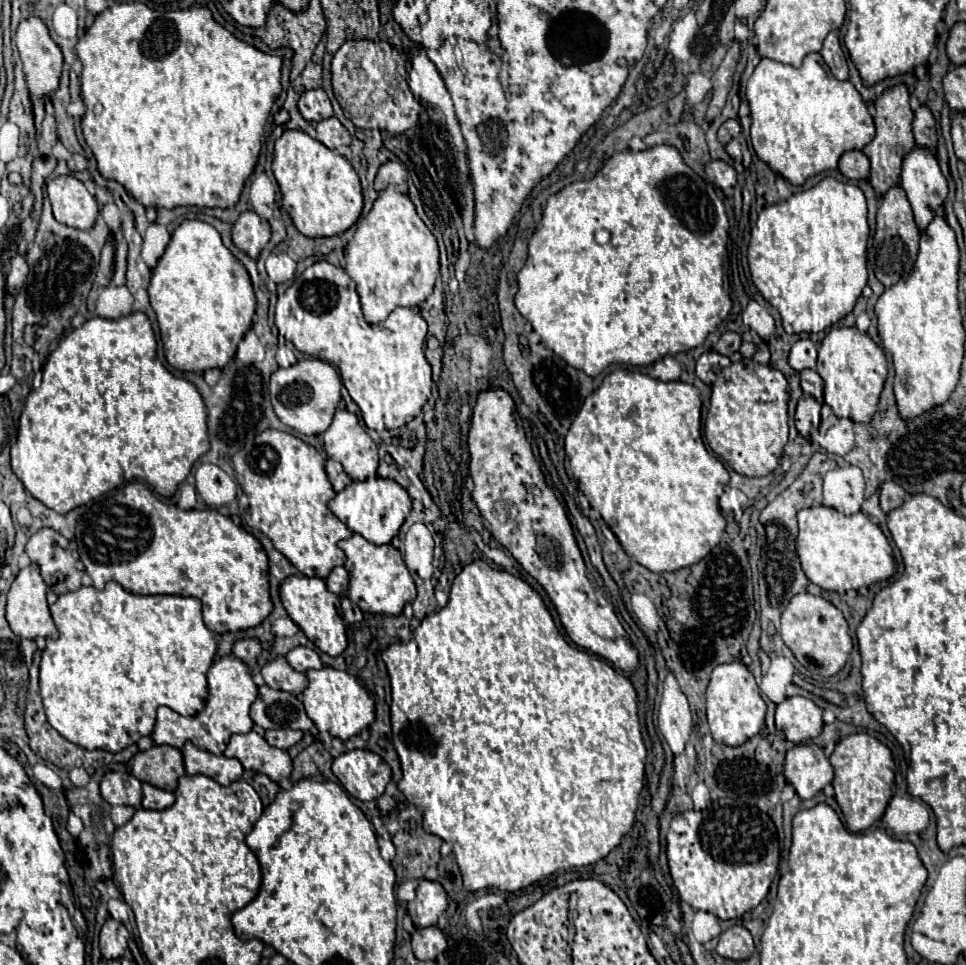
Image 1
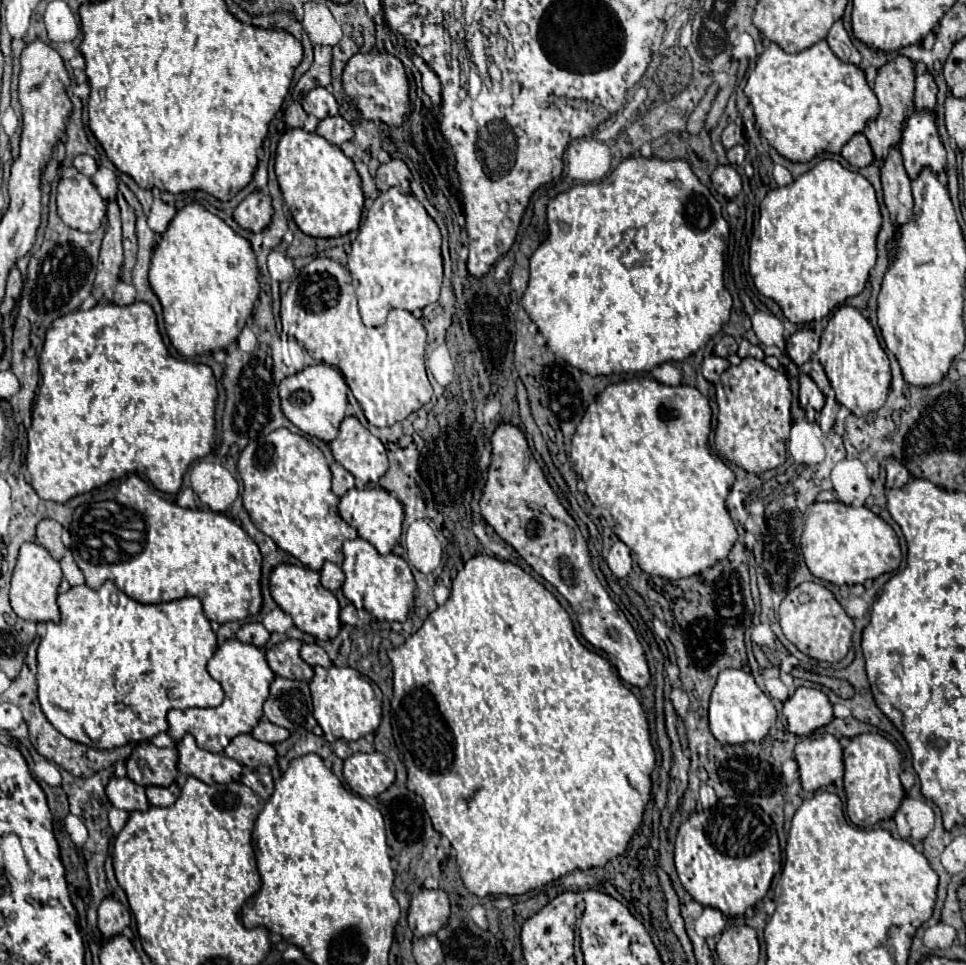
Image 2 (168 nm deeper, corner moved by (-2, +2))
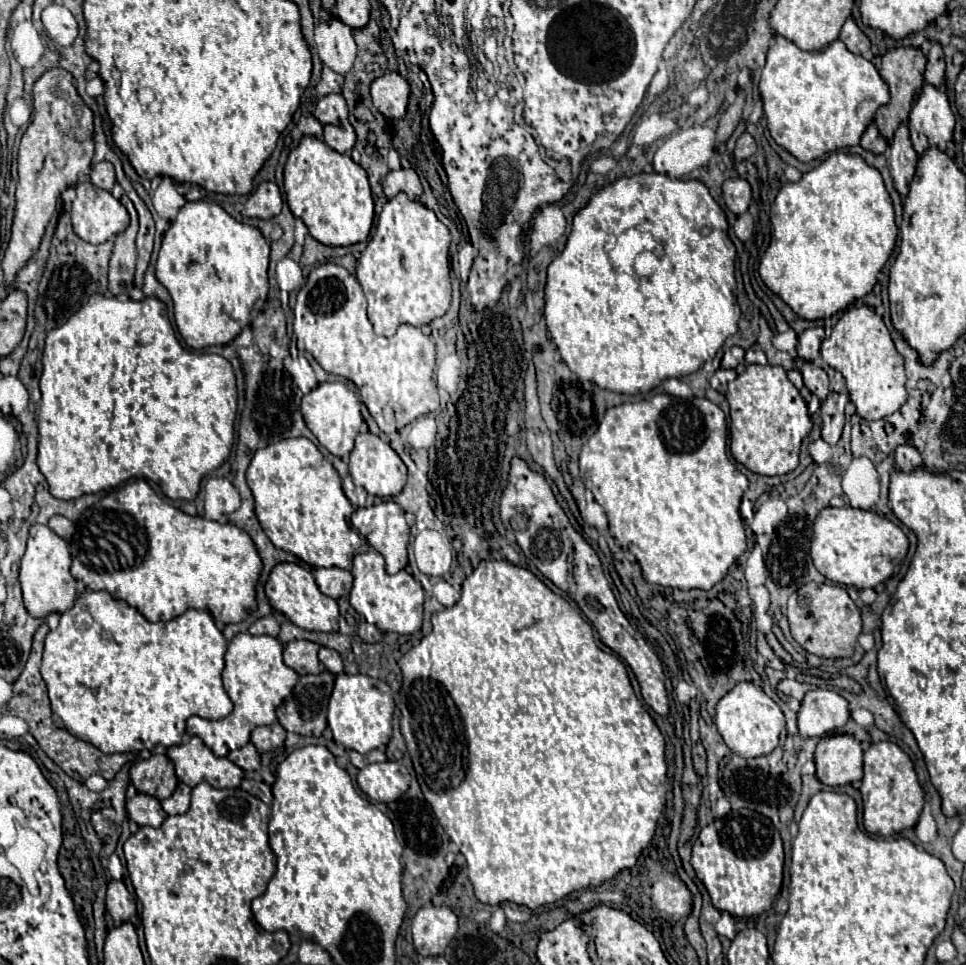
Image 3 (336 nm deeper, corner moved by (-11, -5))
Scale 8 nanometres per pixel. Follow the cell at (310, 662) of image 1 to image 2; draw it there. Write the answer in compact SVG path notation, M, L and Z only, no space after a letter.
M312 643L312 645L302 645L302 649L300 649L300 657L310 665L310 667L316 667L316 665L320 665L320 667L330 667L332 665L332 661L328 659L328 655L326 655L326 651L320 647L320 645L316 645L316 643Z

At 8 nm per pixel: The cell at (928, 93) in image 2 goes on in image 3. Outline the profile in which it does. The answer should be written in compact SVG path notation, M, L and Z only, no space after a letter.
M931 40L931 48L929 48L929 56L927 56L927 70L925 70L925 80L929 84L941 86L945 78L945 62L943 62L943 48L939 42Z

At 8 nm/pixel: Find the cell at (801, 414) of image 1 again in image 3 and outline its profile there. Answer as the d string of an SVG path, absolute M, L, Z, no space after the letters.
M803 362L801 364L801 374L803 374L805 386L815 396L819 396L821 400L825 400L825 396L829 394L829 378L827 378L827 372L823 368L819 368L815 362Z

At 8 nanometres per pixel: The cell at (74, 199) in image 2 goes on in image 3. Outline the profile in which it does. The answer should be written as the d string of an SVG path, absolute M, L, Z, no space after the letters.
M79 182L75 190L77 198L71 208L71 220L73 232L79 238L103 244L127 228L129 212L111 192L95 188L91 182Z

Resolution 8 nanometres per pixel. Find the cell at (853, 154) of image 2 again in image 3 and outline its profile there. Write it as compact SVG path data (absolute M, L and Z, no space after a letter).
M871 122L869 126L867 126L867 130L863 132L863 136L861 136L861 146L865 148L865 150L871 150L871 152L875 152L875 154L883 154L883 152L887 152L887 140L879 134L879 128L877 128L877 124L875 122Z

